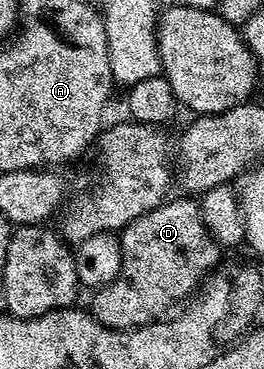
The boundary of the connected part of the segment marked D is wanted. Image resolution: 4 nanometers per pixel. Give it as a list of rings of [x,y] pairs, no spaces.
[[[179,195],[179,198],[174,201],[174,199],[168,199],[163,202],[163,204],[158,205],[153,211],[149,211],[145,215],[141,215],[137,219],[133,219],[133,223],[129,223],[124,227],[119,233],[119,242],[121,243],[121,271],[117,275],[117,279],[113,279],[113,283],[109,283],[105,287],[94,290],[93,296],[95,297],[91,301],[91,306],[89,306],[89,312],[91,316],[96,317],[96,319],[102,323],[105,327],[110,329],[122,329],[124,331],[130,331],[132,329],[139,329],[142,325],[149,325],[152,321],[160,320],[164,316],[163,313],[167,308],[170,307],[174,301],[186,302],[188,298],[192,296],[202,286],[205,278],[220,264],[219,253],[221,253],[221,247],[216,243],[215,240],[209,235],[209,231],[205,227],[203,222],[203,216],[199,210],[198,200],[192,199],[187,195]]]

